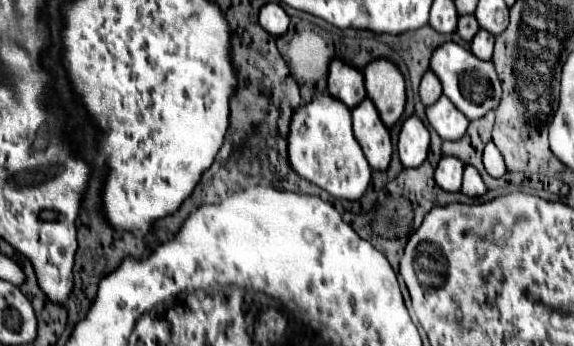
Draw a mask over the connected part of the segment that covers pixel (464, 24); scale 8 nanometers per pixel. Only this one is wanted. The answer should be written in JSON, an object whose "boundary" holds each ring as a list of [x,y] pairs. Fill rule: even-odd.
{"boundary":[[[461,16],[459,18],[459,26],[457,26],[457,34],[463,38],[463,40],[471,40],[479,30],[479,24],[475,20],[475,16]]]}

